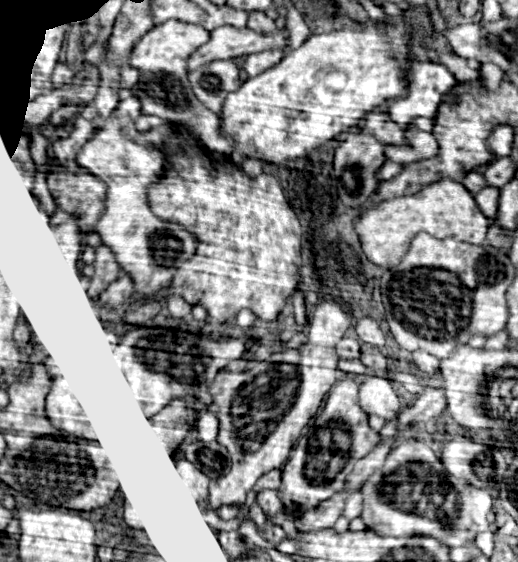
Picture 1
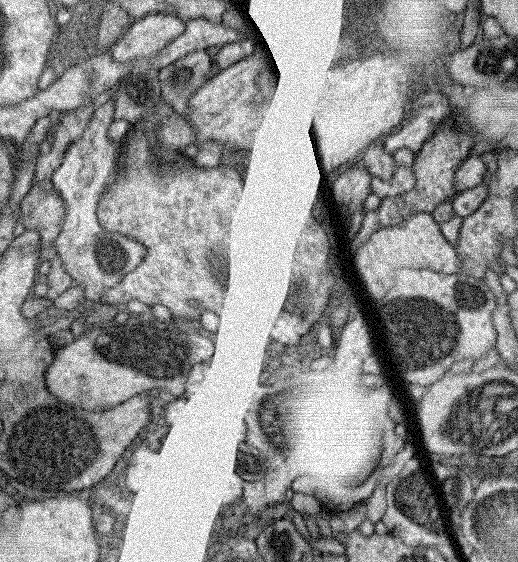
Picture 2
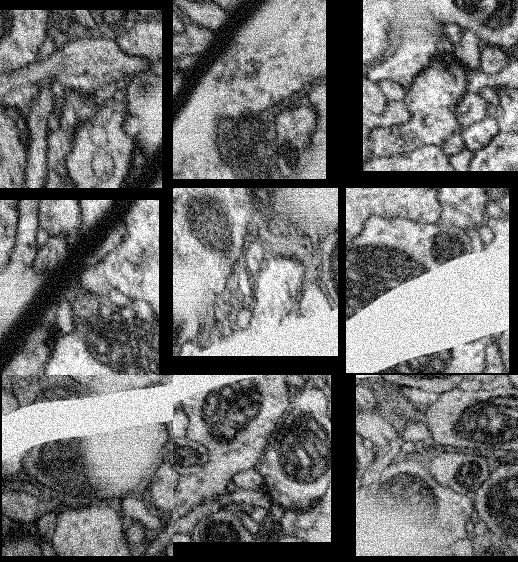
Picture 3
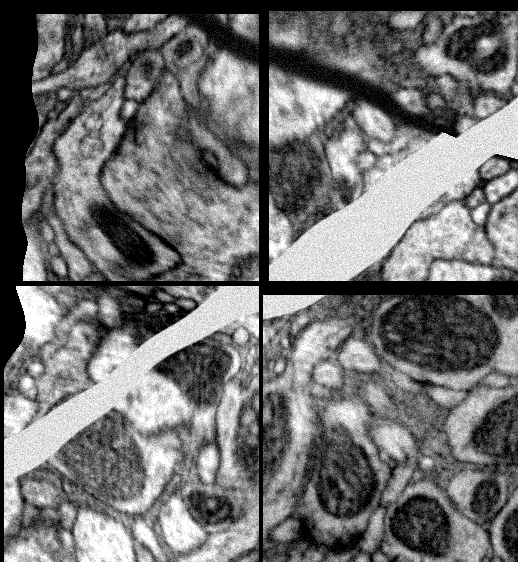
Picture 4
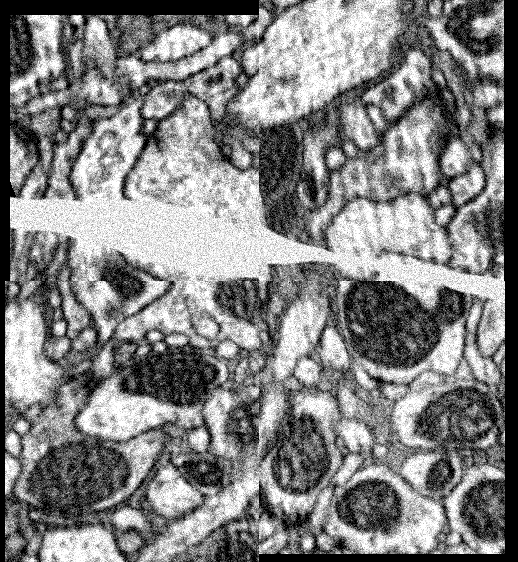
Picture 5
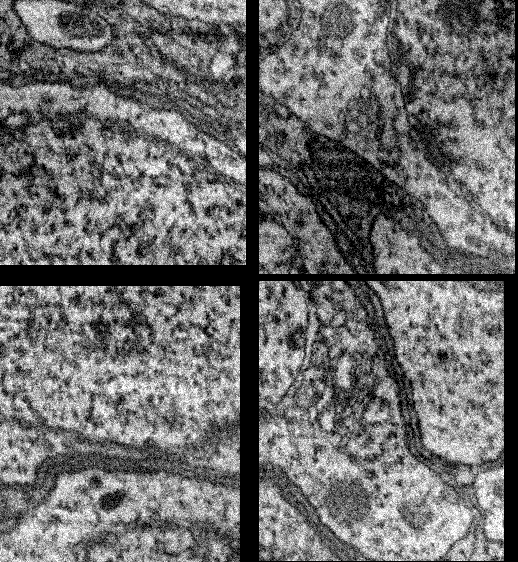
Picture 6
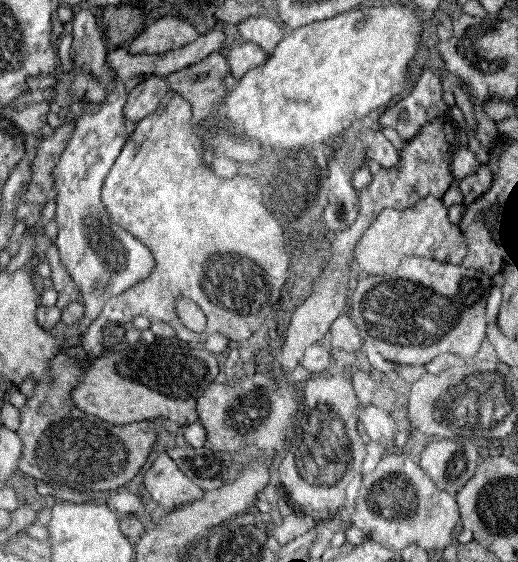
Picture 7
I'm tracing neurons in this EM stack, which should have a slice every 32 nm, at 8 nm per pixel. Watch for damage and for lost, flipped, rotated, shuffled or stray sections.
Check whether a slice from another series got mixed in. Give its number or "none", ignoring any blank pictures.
6

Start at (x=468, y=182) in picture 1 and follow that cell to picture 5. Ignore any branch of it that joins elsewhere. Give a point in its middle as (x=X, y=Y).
(x=440, y=197)

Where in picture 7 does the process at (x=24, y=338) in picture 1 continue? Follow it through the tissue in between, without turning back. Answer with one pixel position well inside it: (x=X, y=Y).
(x=48, y=316)

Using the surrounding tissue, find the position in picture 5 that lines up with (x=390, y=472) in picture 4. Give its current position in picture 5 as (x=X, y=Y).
(x=342, y=458)

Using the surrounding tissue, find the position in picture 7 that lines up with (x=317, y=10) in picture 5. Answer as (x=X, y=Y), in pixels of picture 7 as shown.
(x=328, y=34)

